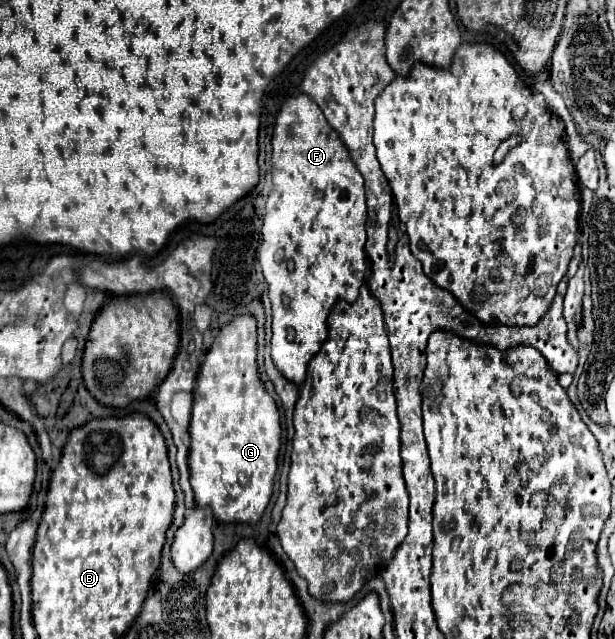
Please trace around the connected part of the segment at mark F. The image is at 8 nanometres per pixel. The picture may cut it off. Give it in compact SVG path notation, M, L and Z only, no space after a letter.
M297 95L297 97L289 97L283 105L281 111L277 115L277 123L275 123L275 131L273 131L273 189L271 195L267 199L267 213L263 219L263 229L261 229L261 247L259 247L259 263L263 269L263 277L267 279L269 285L269 301L271 301L271 309L273 309L273 337L271 337L271 359L275 363L275 367L285 375L285 379L289 379L295 385L301 385L305 381L307 375L307 365L313 359L313 355L321 349L321 343L325 343L327 339L327 317L329 311L335 307L335 303L339 299L347 299L349 303L357 299L359 295L359 287L365 281L365 241L367 241L367 233L365 233L365 221L367 221L367 205L365 205L365 193L363 193L363 177L357 171L355 163L349 157L347 147L341 143L339 135L333 131L333 127L329 127L323 111L317 107L317 103L313 103L313 99L309 99L307 95Z

